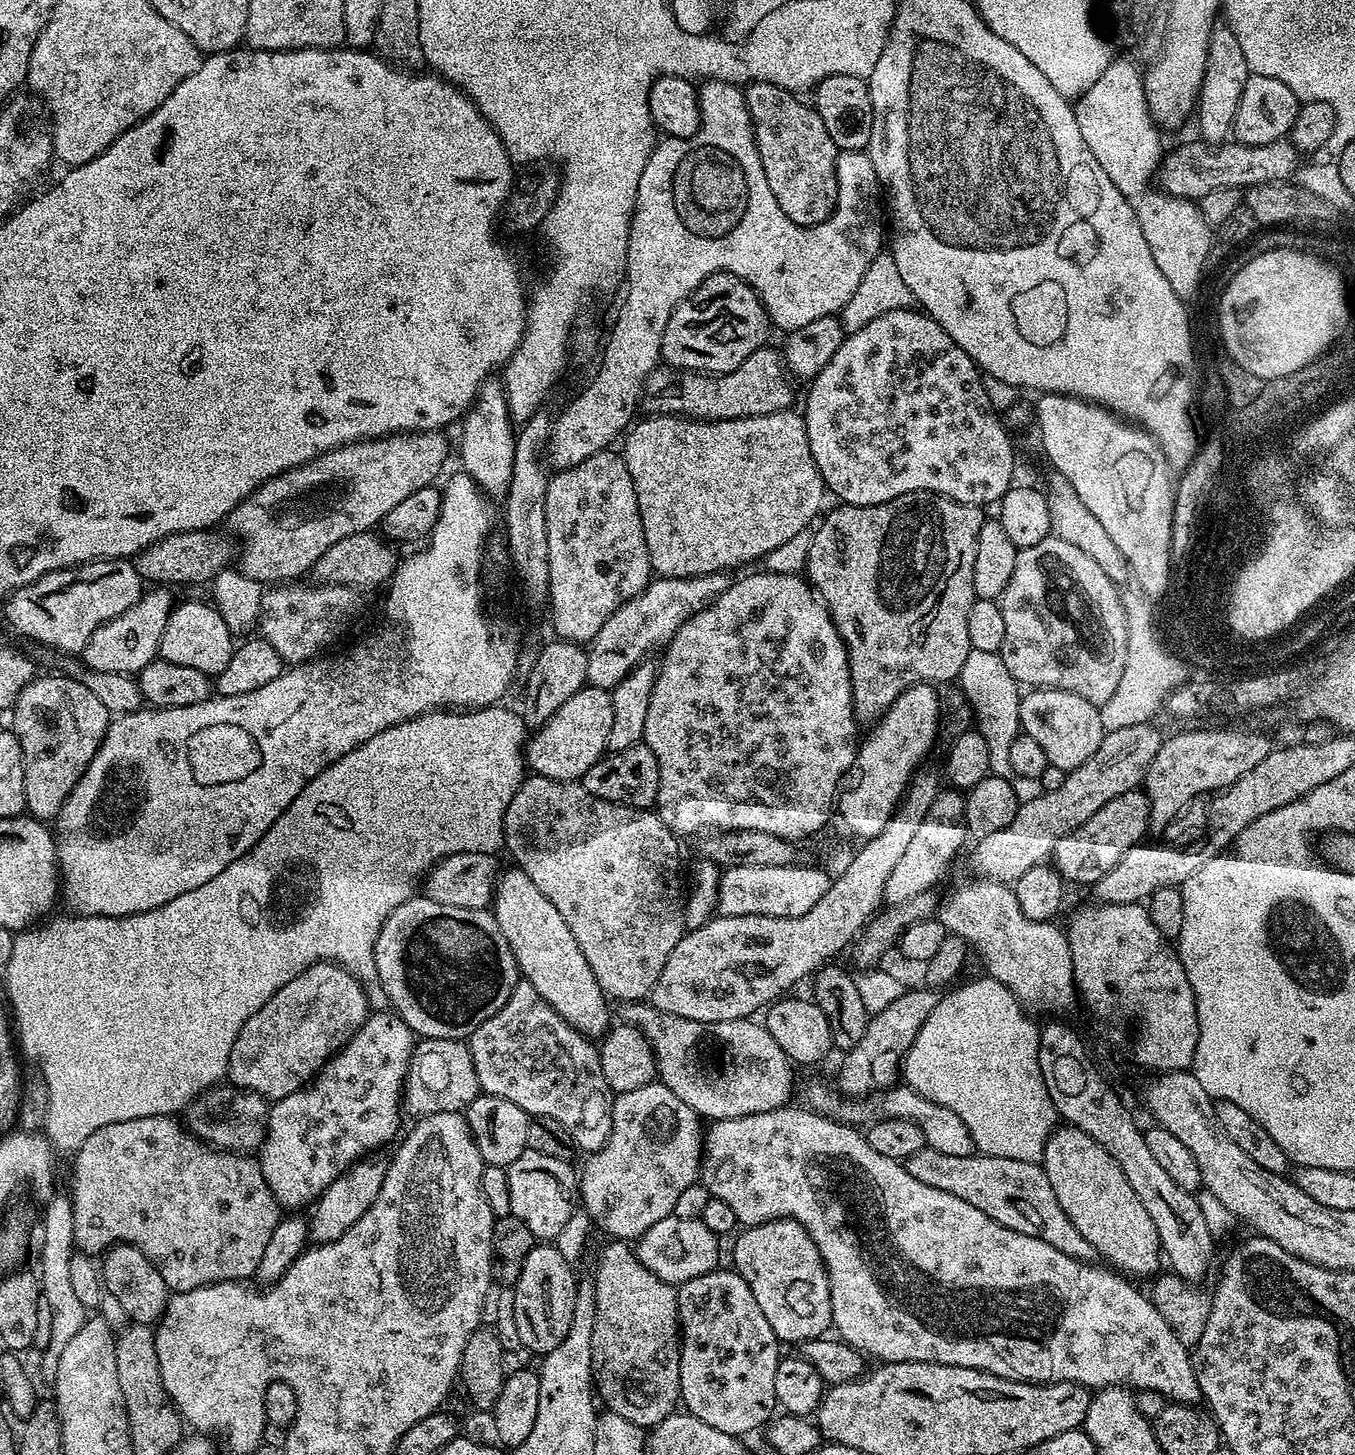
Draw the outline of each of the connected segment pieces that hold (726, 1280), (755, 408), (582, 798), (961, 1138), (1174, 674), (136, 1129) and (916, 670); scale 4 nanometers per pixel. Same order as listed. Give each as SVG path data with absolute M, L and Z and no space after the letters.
M720 1266L706 1274L690 1278L685 1284L679 1285L676 1293L678 1310L680 1311L680 1399L686 1412L693 1415L694 1418L700 1418L702 1422L714 1426L715 1430L720 1430L724 1434L744 1438L747 1432L752 1432L755 1428L761 1427L760 1429L763 1429L773 1419L774 1413L777 1411L774 1377L778 1375L778 1366L782 1359L782 1351L780 1352L782 1341L774 1334L770 1322L766 1322L766 1314L762 1314L750 1286L746 1286L746 1278L742 1278L740 1273L731 1267L728 1267L729 1269L724 1267Z
M765 346L754 350L742 366L738 366L732 372L719 374L701 374L699 372L685 372L667 367L657 367L644 382L642 393L642 408L648 414L671 414L683 416L689 420L737 420L743 416L765 416L775 412L786 412L793 407L792 384L790 373L784 367L784 357L772 346Z
M535 774L529 775L518 786L518 790L510 798L510 806L506 806L504 815L504 848L513 856L515 867L520 868L554 902L558 914L566 921L566 926L570 926L570 934L574 934L574 942L578 942L578 947L582 954L586 954L586 962L590 962L590 970L594 970L594 978L598 978L598 986L604 991L605 997L616 1002L643 1001L651 993L654 985L660 981L662 966L666 966L666 958L674 954L674 946L684 936L686 925L684 923L684 909L686 907L686 884L680 881L680 844L677 833L670 831L664 823L660 821L659 815L655 811L646 808L627 808L614 802L606 802L590 790L584 788L583 783L570 780L551 780L545 776Z
M816 1082L809 1086L806 1096L807 1107L821 1116L831 1116L842 1124L853 1126L867 1125L869 1122L898 1118L906 1122L914 1122L918 1130L922 1130L925 1145L942 1154L951 1154L957 1158L966 1158L976 1152L976 1143L970 1138L970 1130L966 1130L966 1122L954 1114L954 1110L946 1110L946 1106L938 1106L938 1102L930 1102L930 1098L920 1096L907 1086L893 1086L877 1091L871 1098L845 1098L833 1085Z
M1135 586L1126 587L1120 593L1124 613L1128 619L1128 657L1122 682L1114 690L1110 702L1099 705L1102 726L1105 732L1123 730L1126 726L1149 723L1156 711L1165 707L1168 695L1189 679L1185 661L1179 655L1172 656L1173 649L1160 641L1160 632L1152 625L1152 608L1149 597Z
M171 1114L151 1116L150 1118L130 1118L130 1122L110 1122L110 1126L102 1126L102 1130L94 1130L82 1142L80 1148L75 1149L76 1161L72 1164L72 1188L70 1188L75 1247L80 1252L82 1250L100 1254L113 1245L130 1244L153 1263L153 1266L165 1279L166 1286L173 1293L194 1290L198 1286L217 1284L227 1280L247 1281L249 1278L255 1277L256 1267L262 1258L262 1250L266 1250L266 1242L270 1242L270 1234L274 1234L274 1226L278 1226L282 1215L280 1204L274 1198L259 1163L251 1155L217 1150L205 1144L199 1136L192 1135L187 1127L181 1121L179 1124L176 1119L177 1117Z
M911 492L897 500L882 502L874 506L854 506L841 503L840 508L832 512L832 524L815 525L816 533L808 544L808 572L806 579L812 585L817 596L824 601L824 607L832 616L834 626L840 631L844 645L848 648L848 665L852 683L852 709L856 711L857 721L861 725L872 726L884 715L884 711L901 696L906 689L915 684L941 686L947 680L955 681L960 675L966 658L972 652L970 642L970 606L978 599L974 590L974 558L978 550L978 530L982 530L986 516L975 504L959 504L948 496L938 496L926 492Z

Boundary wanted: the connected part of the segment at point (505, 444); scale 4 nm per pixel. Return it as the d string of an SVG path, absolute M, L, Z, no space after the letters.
M489 378L478 390L476 401L463 417L464 429L460 432L460 464L485 497L503 498L508 494L510 478L514 470L516 432L512 417L508 414L508 403L504 385L499 379Z

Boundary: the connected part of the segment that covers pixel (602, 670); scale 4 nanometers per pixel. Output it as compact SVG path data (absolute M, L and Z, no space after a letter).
M722 572L691 576L685 580L653 579L634 598L618 606L618 610L614 610L614 614L606 618L602 630L598 630L598 634L594 634L594 638L587 645L588 684L594 688L616 688L618 682L622 682L622 678L630 674L630 670L645 663L647 656L644 655L647 652L667 645L672 635L692 617L692 614L699 612L705 604L712 603L717 596L721 596L728 589L729 583L729 577Z

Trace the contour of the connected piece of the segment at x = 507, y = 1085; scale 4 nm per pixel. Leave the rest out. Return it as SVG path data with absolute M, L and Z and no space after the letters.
M521 980L516 984L497 1014L480 1023L472 1032L468 1045L481 1089L487 1095L507 1098L531 1117L556 1118L570 1130L579 1151L594 1153L608 1140L612 1129L612 1091L602 1071L597 1045L570 1026L528 981Z

